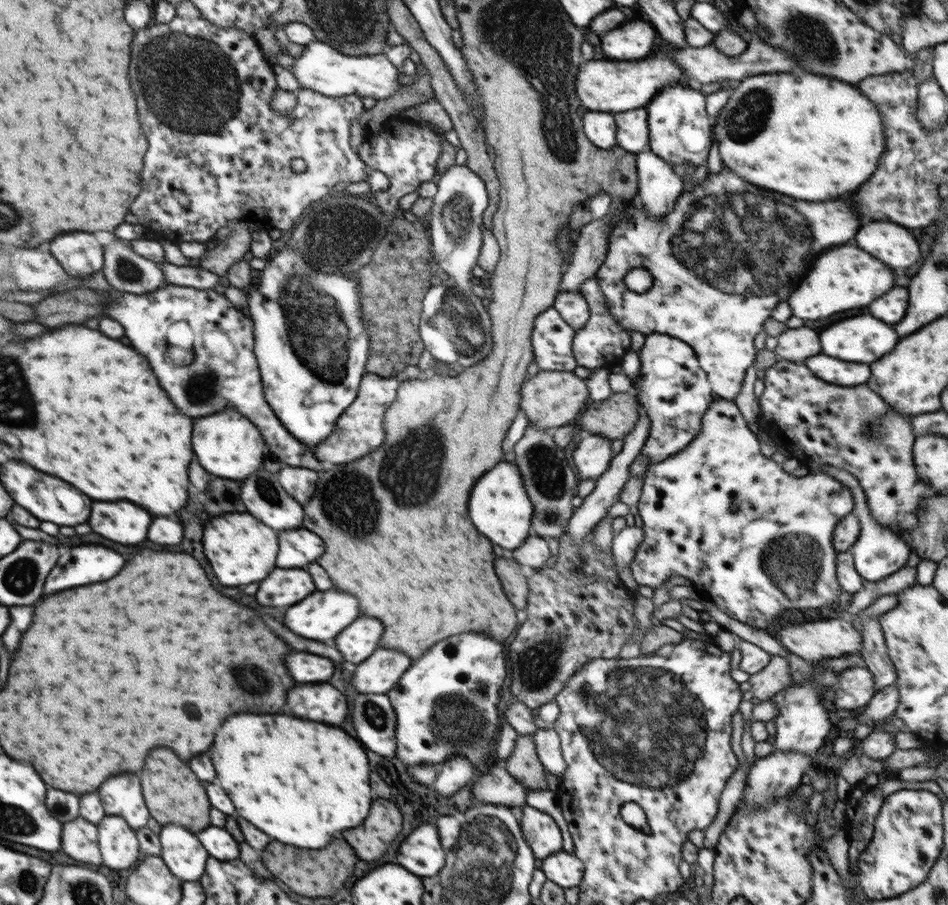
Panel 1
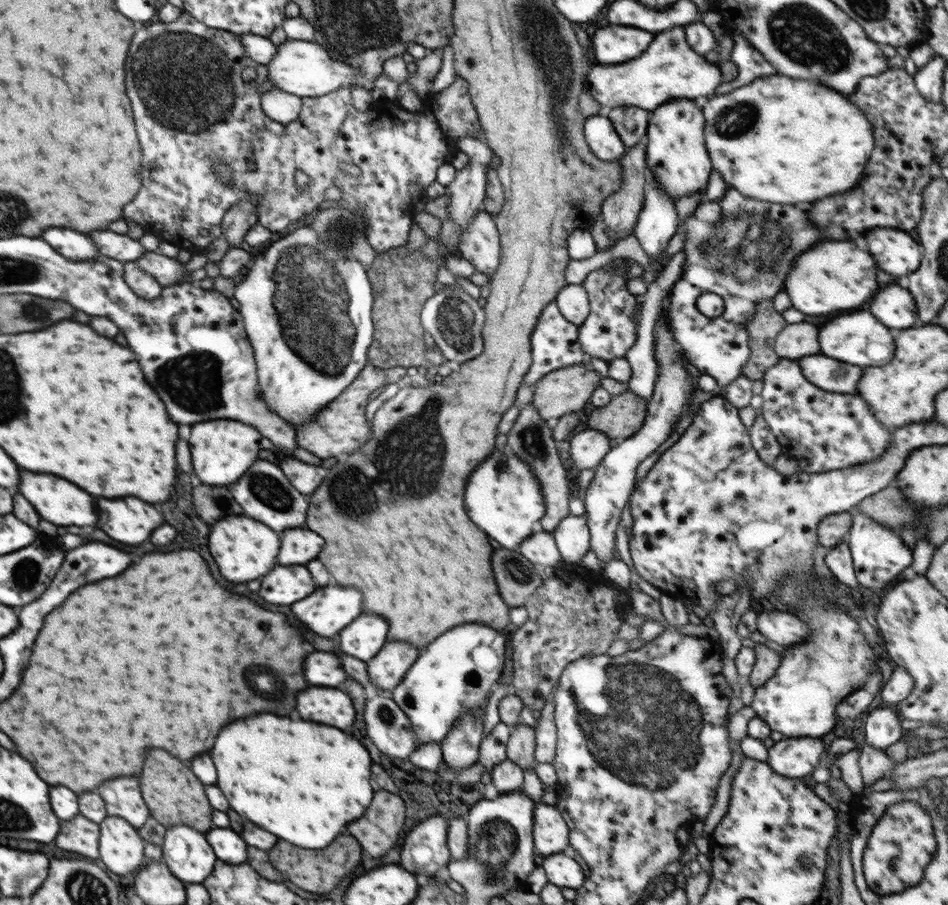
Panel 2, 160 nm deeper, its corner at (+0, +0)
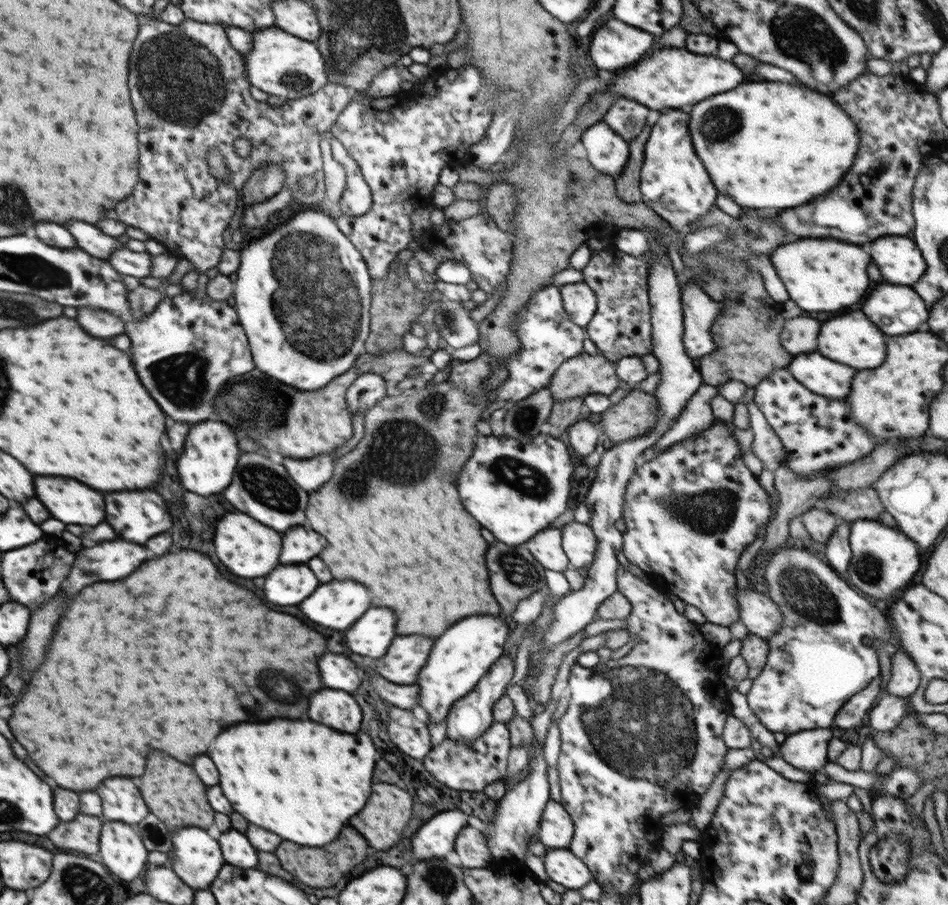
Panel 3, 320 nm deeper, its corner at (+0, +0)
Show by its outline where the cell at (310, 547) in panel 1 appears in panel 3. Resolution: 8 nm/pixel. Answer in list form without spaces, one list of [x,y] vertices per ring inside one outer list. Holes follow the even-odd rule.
[[[302,526],[292,528],[284,534],[284,546],[280,554],[282,564],[302,564],[310,558],[318,556],[324,548],[324,538],[314,530],[306,530]]]

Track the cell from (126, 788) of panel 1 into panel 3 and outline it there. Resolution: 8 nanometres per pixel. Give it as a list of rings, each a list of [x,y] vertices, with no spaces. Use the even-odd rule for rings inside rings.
[[[108,778],[104,786],[96,790],[100,794],[104,820],[136,824],[148,814],[138,786],[130,778]]]

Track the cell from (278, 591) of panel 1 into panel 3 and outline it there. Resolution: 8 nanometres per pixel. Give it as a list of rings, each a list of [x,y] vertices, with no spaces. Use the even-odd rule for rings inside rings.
[[[278,566],[266,576],[264,596],[280,606],[300,604],[318,586],[314,572],[308,566]]]

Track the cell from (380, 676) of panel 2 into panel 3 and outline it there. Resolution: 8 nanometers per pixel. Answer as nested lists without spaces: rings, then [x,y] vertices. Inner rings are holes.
[[[420,634],[404,638],[398,636],[388,648],[388,654],[384,654],[382,660],[378,660],[378,672],[390,682],[413,685],[430,657],[432,646],[434,640]]]

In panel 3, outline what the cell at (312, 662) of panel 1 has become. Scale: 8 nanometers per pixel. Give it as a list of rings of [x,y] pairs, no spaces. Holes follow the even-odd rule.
[[[324,654],[320,658],[320,676],[326,688],[354,692],[360,686],[358,666],[354,672],[354,662],[342,654]]]

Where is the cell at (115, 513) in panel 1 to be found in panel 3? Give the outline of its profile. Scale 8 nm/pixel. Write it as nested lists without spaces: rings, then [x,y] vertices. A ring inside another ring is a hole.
[[[132,490],[132,492],[114,492],[106,494],[106,522],[120,534],[120,538],[136,544],[148,542],[148,538],[166,532],[172,528],[172,516],[164,498],[152,490]]]

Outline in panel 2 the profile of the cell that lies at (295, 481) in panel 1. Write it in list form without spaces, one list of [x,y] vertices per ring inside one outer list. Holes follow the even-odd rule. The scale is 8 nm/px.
[[[284,456],[280,462],[282,462],[280,466],[282,466],[286,478],[302,494],[312,494],[320,486],[320,482],[326,478],[326,474],[328,474],[328,470],[322,465],[315,466],[294,457]]]

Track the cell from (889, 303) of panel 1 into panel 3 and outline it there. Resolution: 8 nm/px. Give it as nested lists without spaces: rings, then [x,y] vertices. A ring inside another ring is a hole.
[[[894,284],[878,286],[862,304],[862,312],[890,336],[916,332],[928,320],[924,300],[912,288]]]

